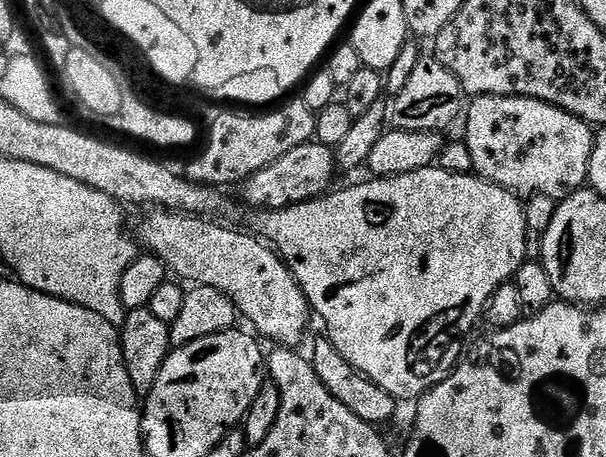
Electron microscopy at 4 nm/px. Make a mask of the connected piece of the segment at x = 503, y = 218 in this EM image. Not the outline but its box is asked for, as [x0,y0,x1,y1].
[247,167,529,399]

